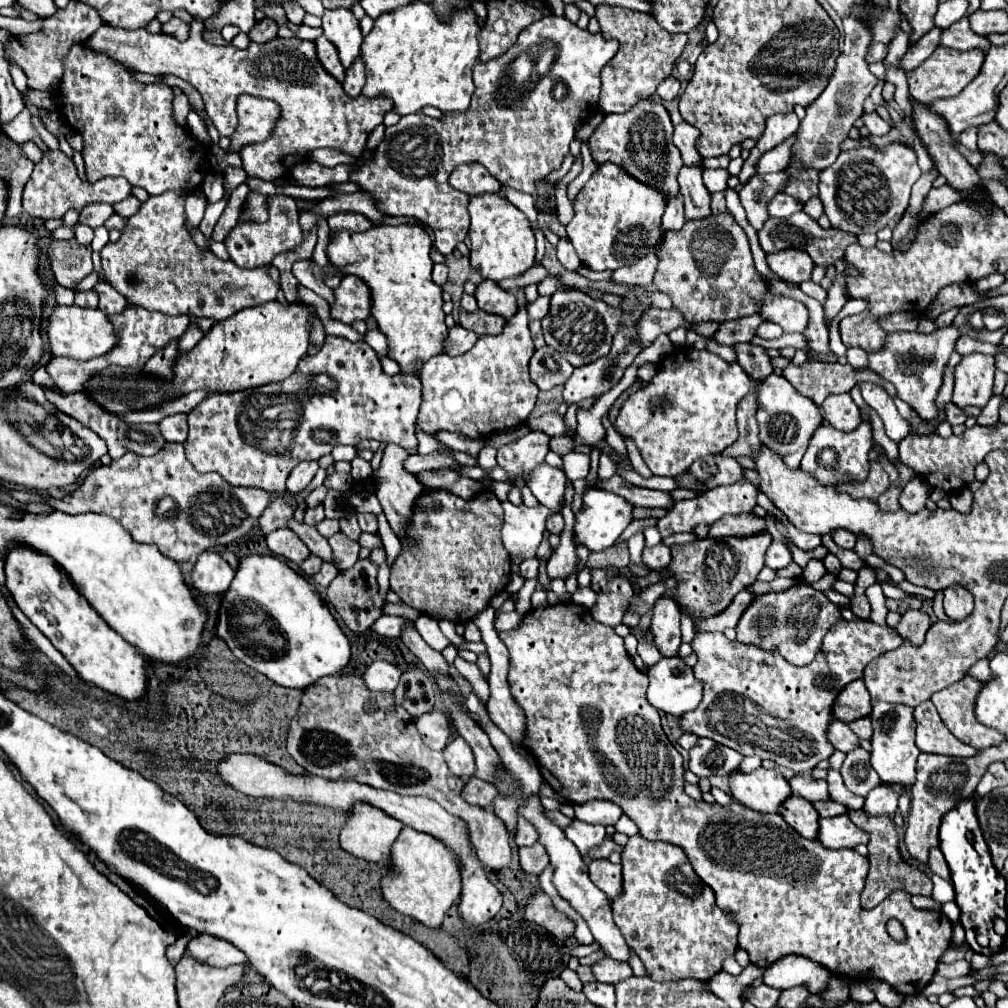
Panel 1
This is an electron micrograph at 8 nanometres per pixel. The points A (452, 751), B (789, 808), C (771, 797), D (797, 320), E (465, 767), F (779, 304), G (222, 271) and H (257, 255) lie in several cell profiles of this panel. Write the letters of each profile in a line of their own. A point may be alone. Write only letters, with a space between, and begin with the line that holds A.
A E
B
C
D F
G
H

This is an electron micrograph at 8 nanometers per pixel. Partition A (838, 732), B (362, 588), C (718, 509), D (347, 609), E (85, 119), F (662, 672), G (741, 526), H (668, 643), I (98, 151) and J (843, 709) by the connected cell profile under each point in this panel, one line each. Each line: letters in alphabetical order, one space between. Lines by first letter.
A
B D
C
E I
F
G
H
J

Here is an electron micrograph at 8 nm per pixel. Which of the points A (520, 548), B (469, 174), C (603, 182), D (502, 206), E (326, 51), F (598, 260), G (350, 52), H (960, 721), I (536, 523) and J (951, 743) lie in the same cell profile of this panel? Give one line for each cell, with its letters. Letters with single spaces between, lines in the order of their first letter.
A I
B
C F
D
E
G
H
J

